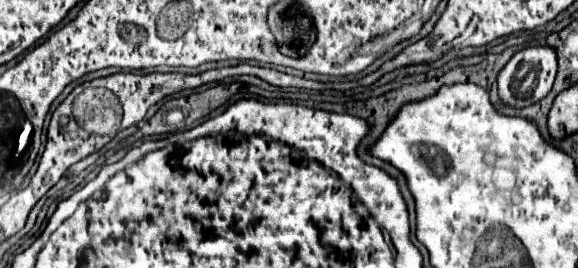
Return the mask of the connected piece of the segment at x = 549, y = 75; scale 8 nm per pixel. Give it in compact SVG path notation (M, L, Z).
M530 45L530 47L516 51L498 75L498 91L500 91L502 101L508 103L510 107L516 107L516 109L522 109L522 107L528 107L532 103L540 101L552 89L556 71L558 71L558 61L556 61L554 47Z

